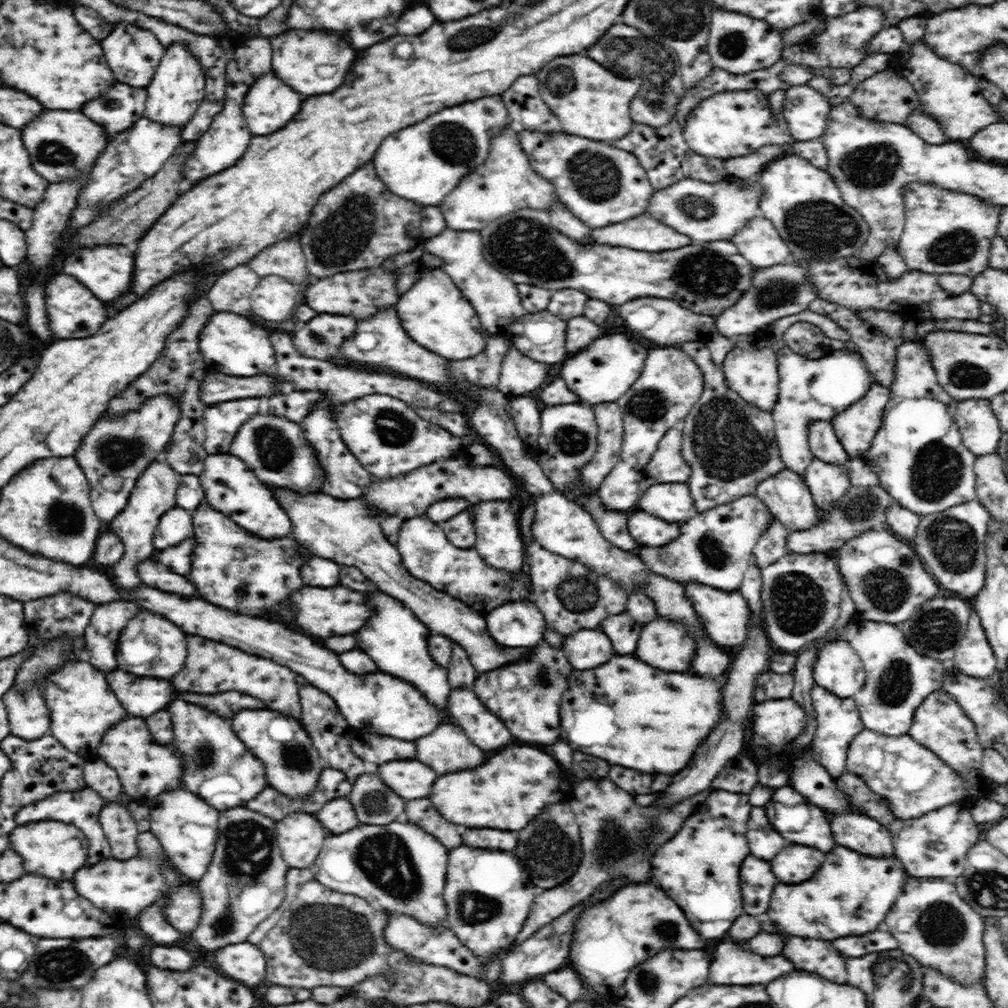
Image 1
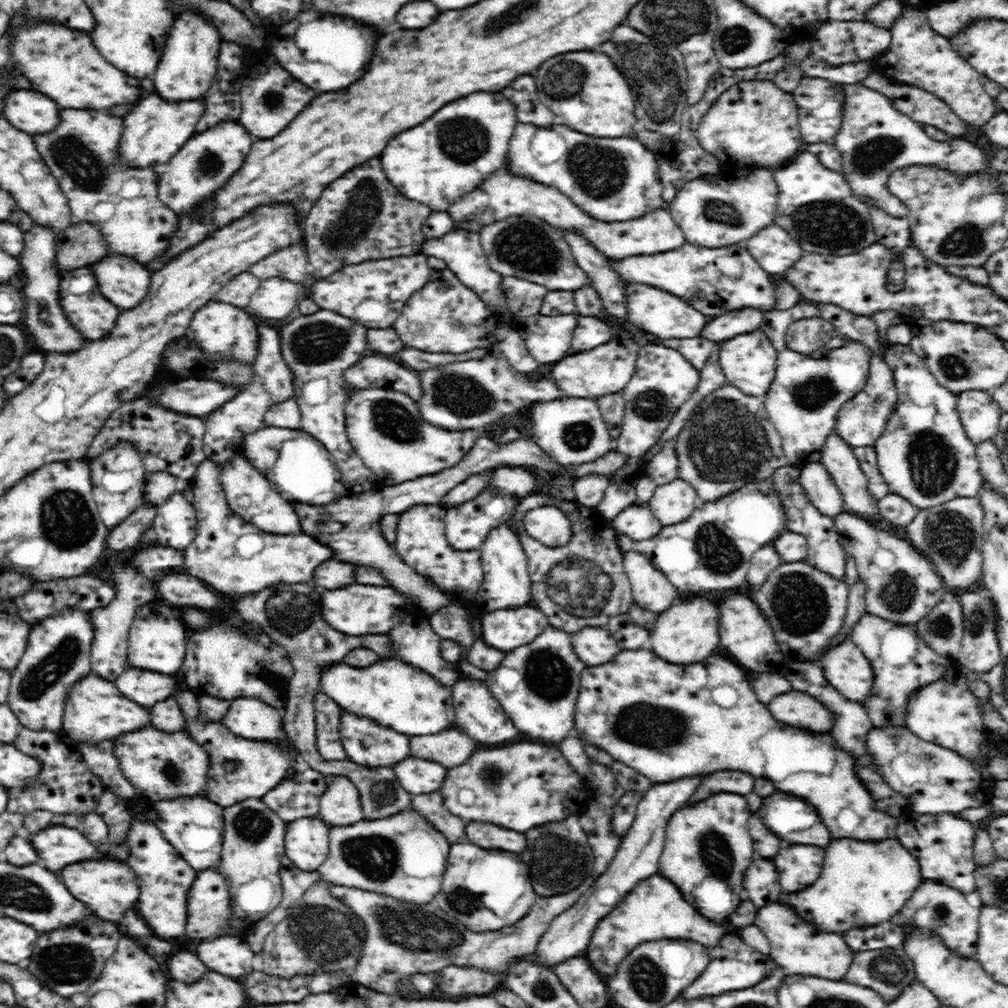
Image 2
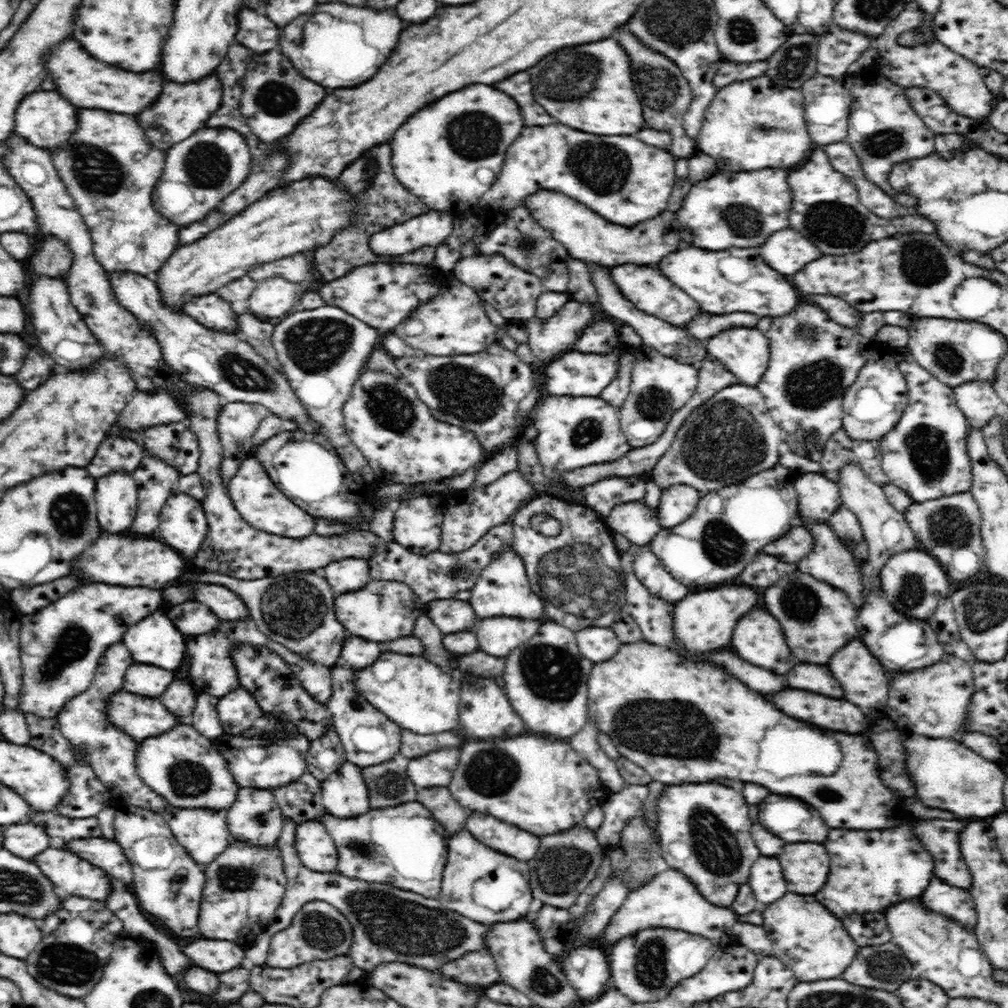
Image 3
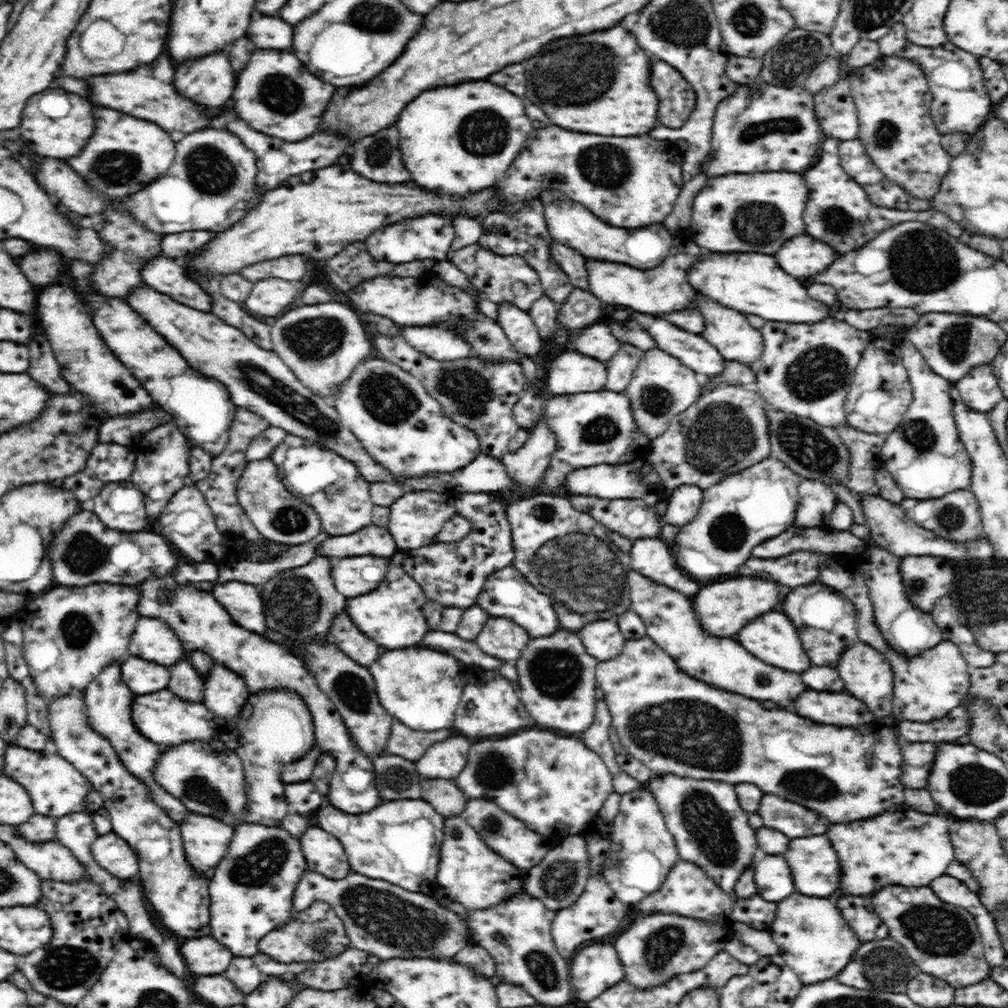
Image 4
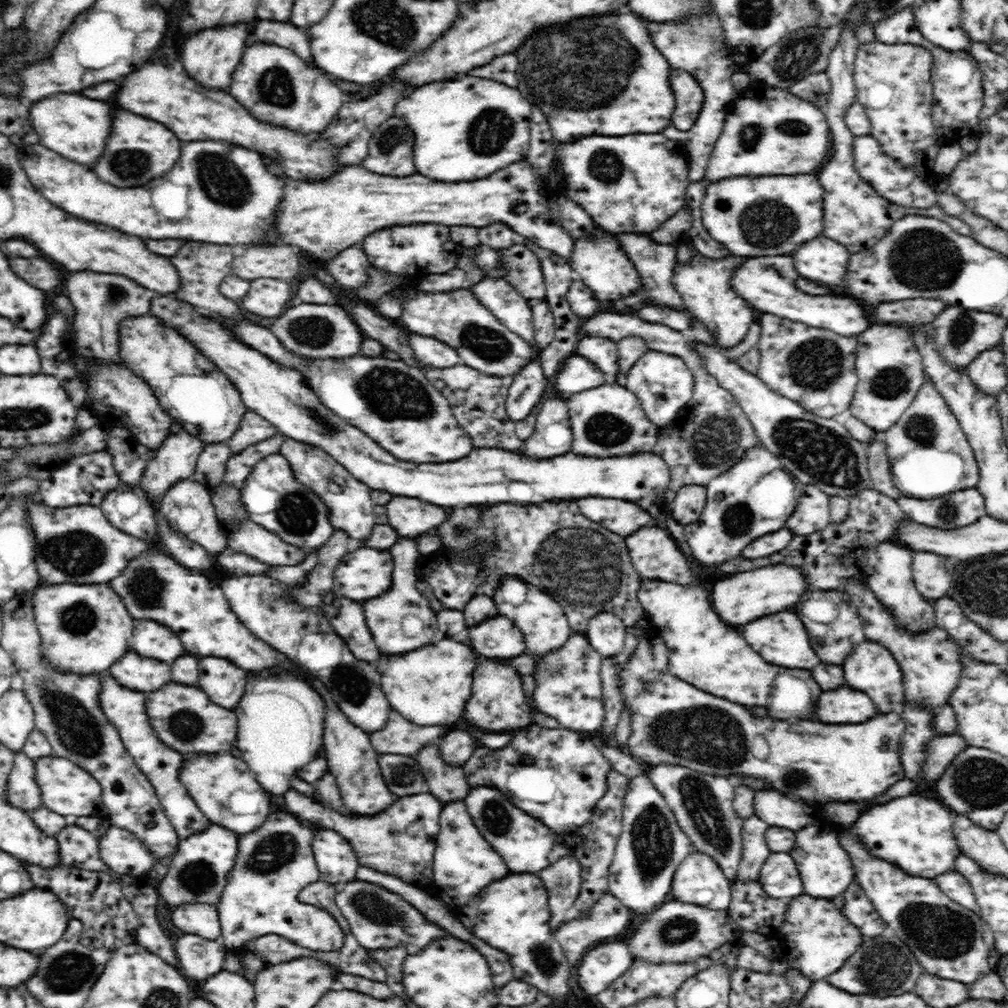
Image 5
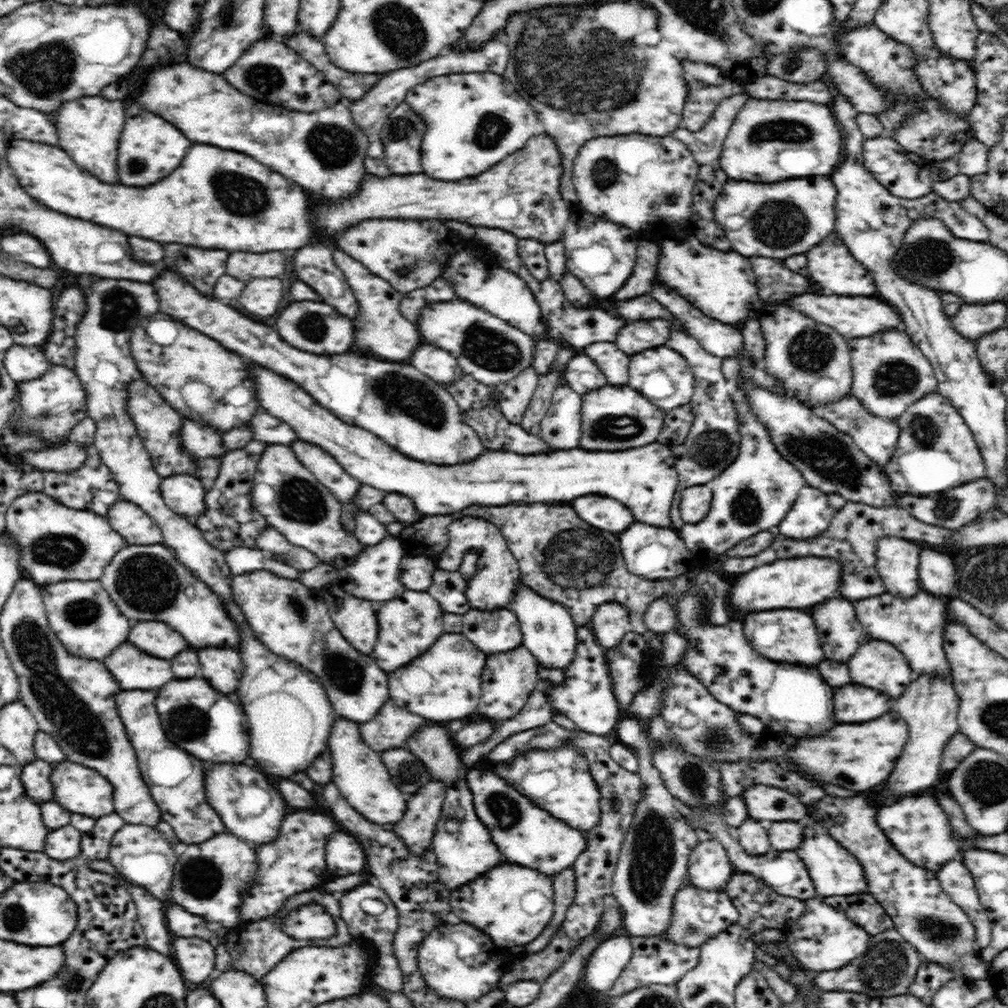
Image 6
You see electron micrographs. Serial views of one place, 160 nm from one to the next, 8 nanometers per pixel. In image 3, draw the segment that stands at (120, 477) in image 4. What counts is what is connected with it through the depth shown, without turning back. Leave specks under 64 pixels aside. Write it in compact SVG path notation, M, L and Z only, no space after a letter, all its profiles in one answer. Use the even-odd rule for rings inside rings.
M110 437L101 442L96 456L85 468L94 478L110 474L114 470L129 470L138 468L145 452L140 445L128 437Z

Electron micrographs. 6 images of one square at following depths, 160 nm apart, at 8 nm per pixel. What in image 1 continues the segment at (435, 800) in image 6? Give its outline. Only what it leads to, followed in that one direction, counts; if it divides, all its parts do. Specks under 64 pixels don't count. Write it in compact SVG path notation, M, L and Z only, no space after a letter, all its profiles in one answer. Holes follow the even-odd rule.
M401 819L385 825L359 824L348 832L330 834L308 869L320 884L336 892L362 897L390 913L404 912L427 926L447 926L443 895L446 864L448 850L416 824L406 824Z

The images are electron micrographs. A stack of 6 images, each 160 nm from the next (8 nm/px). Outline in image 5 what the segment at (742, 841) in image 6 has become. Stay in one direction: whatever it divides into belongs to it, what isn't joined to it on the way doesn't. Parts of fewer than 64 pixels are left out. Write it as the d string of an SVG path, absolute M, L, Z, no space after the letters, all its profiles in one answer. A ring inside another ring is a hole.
M756 815L744 819L742 829L744 852L736 880L751 883L759 877L765 860L771 855L764 837L768 827L768 824Z

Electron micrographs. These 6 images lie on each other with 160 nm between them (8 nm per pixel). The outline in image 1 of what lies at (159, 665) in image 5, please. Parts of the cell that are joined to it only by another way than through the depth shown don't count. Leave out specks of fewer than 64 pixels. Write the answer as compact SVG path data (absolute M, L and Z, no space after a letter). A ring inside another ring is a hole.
M118 668L104 672L104 675L115 695L120 696L120 704L124 704L124 711L130 717L146 720L158 710L164 710L178 694L168 680L142 678Z

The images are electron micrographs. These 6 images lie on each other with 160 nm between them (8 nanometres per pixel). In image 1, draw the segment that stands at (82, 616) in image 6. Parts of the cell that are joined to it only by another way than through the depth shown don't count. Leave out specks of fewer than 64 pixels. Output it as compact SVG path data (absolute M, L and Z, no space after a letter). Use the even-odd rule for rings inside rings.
M61 634L35 646L30 654L21 663L17 671L12 688L2 696L7 709L10 736L16 736L26 741L40 740L42 736L50 734L51 712L47 708L46 699L43 696L42 688L50 682L50 676L66 662L75 662L81 657L74 652L73 638Z

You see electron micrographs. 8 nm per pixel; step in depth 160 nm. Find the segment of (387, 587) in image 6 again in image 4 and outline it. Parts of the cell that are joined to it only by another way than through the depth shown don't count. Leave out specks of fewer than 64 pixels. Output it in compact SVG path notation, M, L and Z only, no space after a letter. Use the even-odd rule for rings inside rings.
M370 555L338 559L332 564L334 586L348 598L366 594L383 582L390 563L391 559Z

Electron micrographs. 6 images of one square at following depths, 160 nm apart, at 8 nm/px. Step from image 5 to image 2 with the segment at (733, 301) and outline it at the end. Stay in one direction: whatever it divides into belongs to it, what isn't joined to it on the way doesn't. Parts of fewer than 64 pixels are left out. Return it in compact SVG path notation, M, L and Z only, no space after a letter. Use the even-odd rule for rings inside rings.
M759 328L751 333L733 336L718 346L719 362L728 385L739 388L748 396L764 397L776 374L777 350Z

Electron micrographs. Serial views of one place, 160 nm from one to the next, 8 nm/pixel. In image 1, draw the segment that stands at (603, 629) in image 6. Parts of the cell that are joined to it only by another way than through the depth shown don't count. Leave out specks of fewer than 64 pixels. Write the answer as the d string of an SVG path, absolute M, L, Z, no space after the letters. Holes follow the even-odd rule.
M582 629L566 638L564 654L572 668L585 671L598 668L615 655L608 635L599 629Z

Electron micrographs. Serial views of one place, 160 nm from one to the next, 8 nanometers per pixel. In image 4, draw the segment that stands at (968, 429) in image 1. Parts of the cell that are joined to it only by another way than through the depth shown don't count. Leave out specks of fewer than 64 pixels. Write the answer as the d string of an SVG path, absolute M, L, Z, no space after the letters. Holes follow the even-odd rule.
M990 365L974 368L964 378L957 380L954 386L958 389L959 399L976 412L990 412L1004 399Z

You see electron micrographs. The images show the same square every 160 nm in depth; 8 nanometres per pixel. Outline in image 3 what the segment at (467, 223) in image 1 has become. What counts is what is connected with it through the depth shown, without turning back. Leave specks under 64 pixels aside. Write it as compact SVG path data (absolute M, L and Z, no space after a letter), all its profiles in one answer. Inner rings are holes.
M537 190L520 206L530 209L532 218L544 229L549 230L552 237L573 259L579 259L586 264L642 266L660 262L666 254L678 250L680 234L685 234L672 211L660 212L652 220L644 220L634 227L624 227L620 224L608 224L602 216L598 216L585 204L560 191Z

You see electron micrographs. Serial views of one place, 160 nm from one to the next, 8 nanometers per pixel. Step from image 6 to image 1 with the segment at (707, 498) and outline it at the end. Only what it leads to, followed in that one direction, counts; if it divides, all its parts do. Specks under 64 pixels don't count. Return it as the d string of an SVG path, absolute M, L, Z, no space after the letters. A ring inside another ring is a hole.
M658 482L642 491L636 509L681 524L695 507L687 484Z

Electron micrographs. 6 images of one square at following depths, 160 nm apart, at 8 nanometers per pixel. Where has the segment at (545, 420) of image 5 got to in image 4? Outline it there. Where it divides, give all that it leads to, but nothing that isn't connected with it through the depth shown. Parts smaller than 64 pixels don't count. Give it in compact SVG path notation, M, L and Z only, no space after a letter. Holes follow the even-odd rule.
M544 419L537 422L530 430L528 440L515 453L505 453L501 458L508 468L511 480L520 480L523 488L536 488L542 480L542 472L548 466L548 460L554 452L554 433L550 433Z

